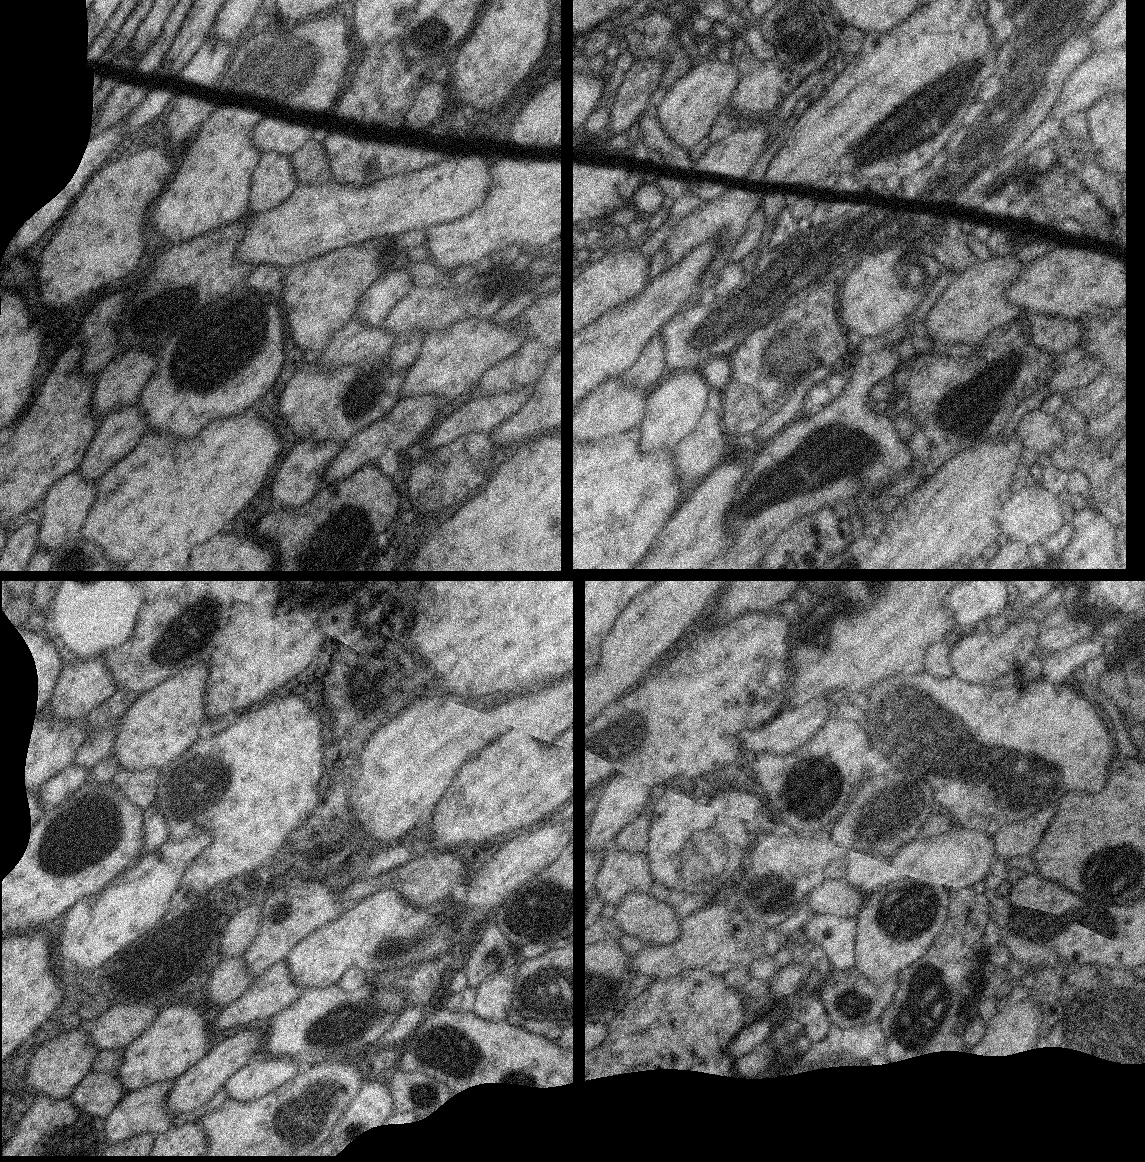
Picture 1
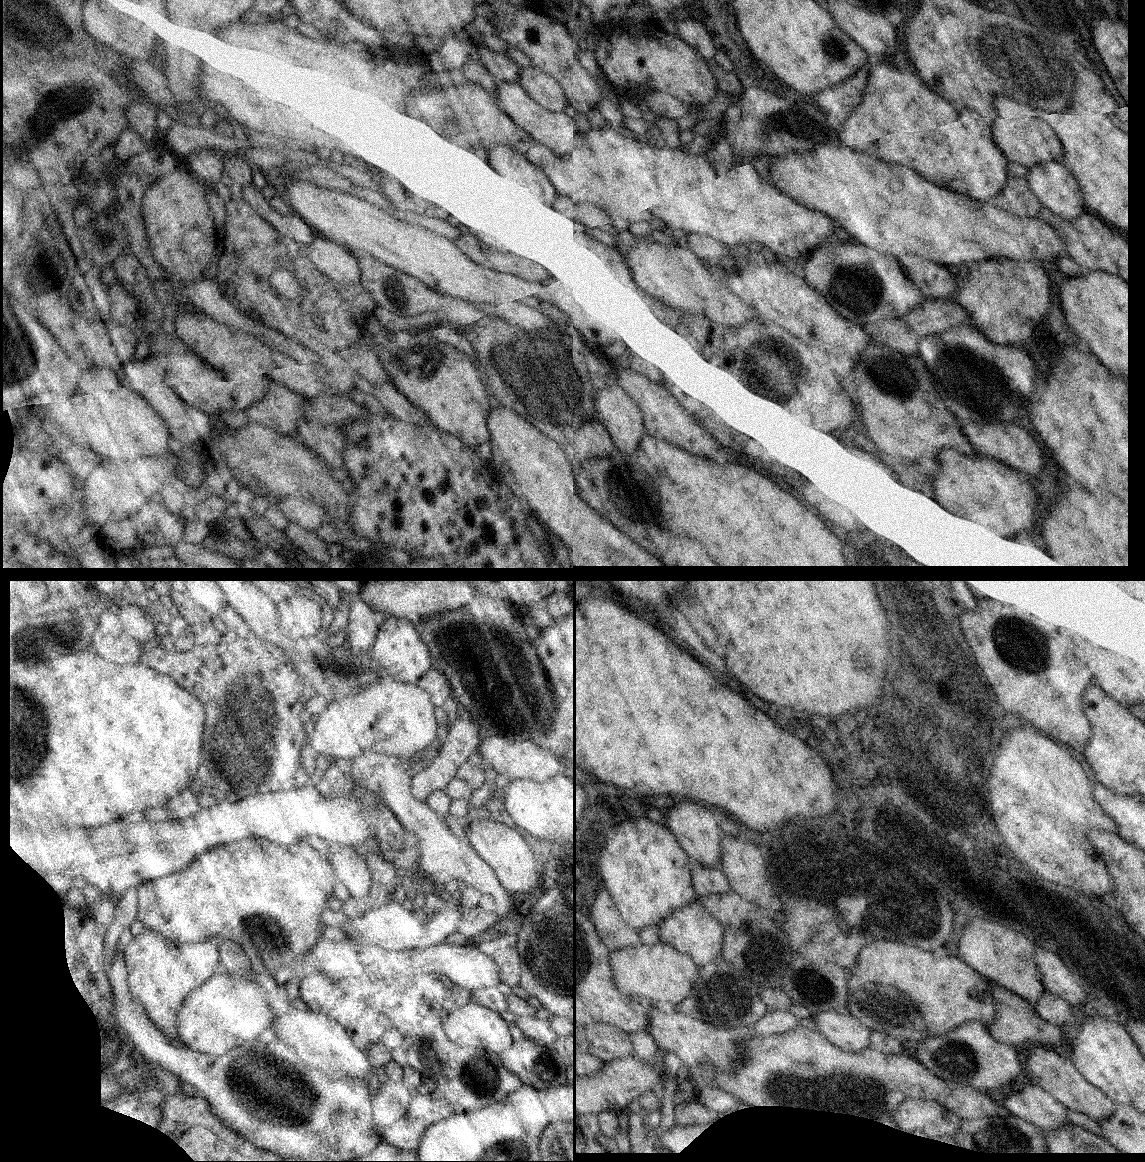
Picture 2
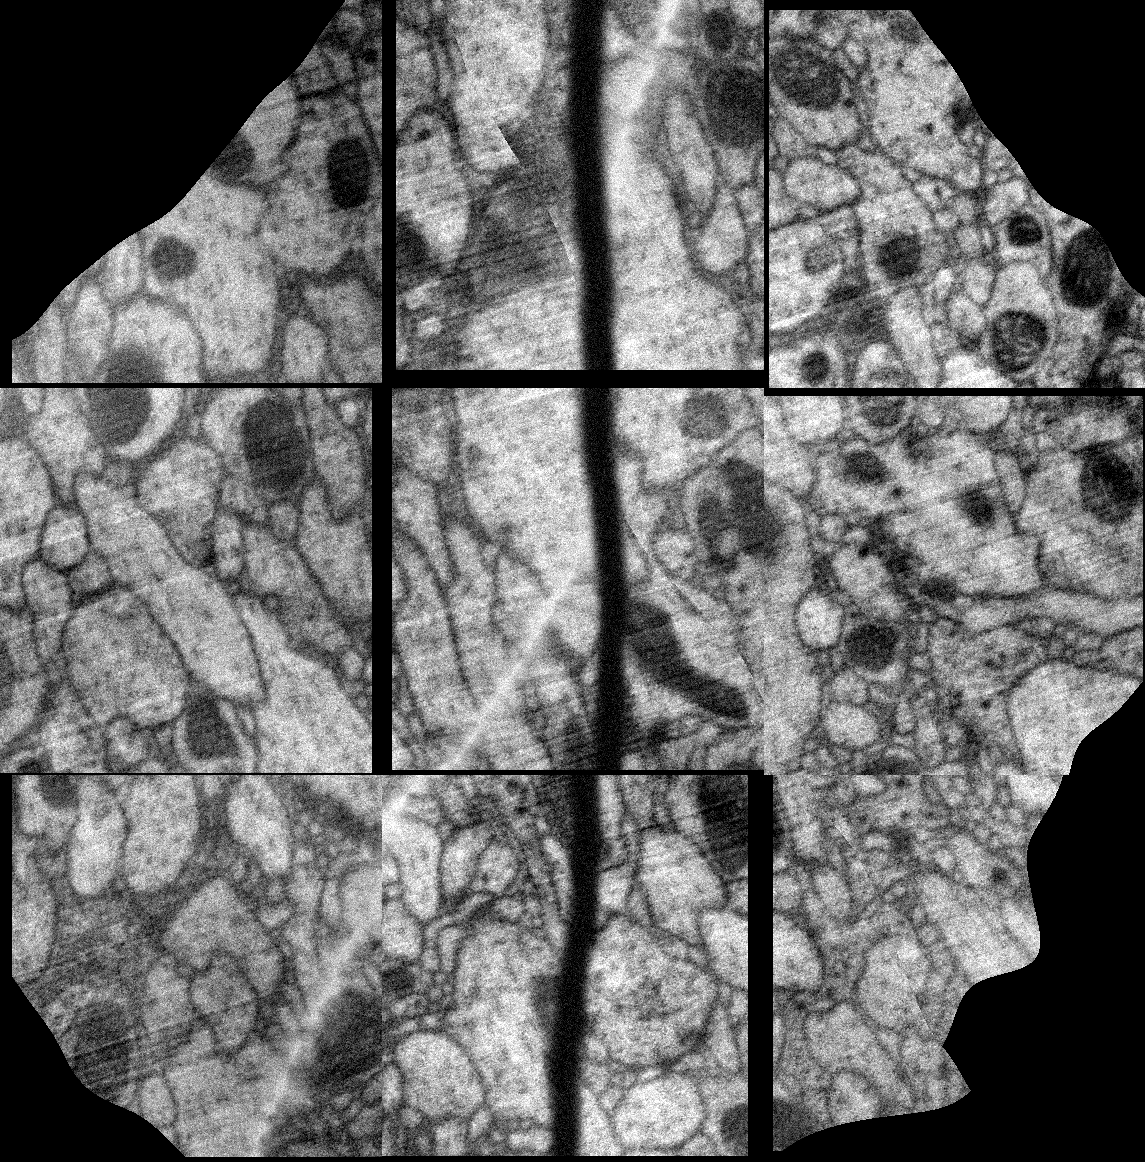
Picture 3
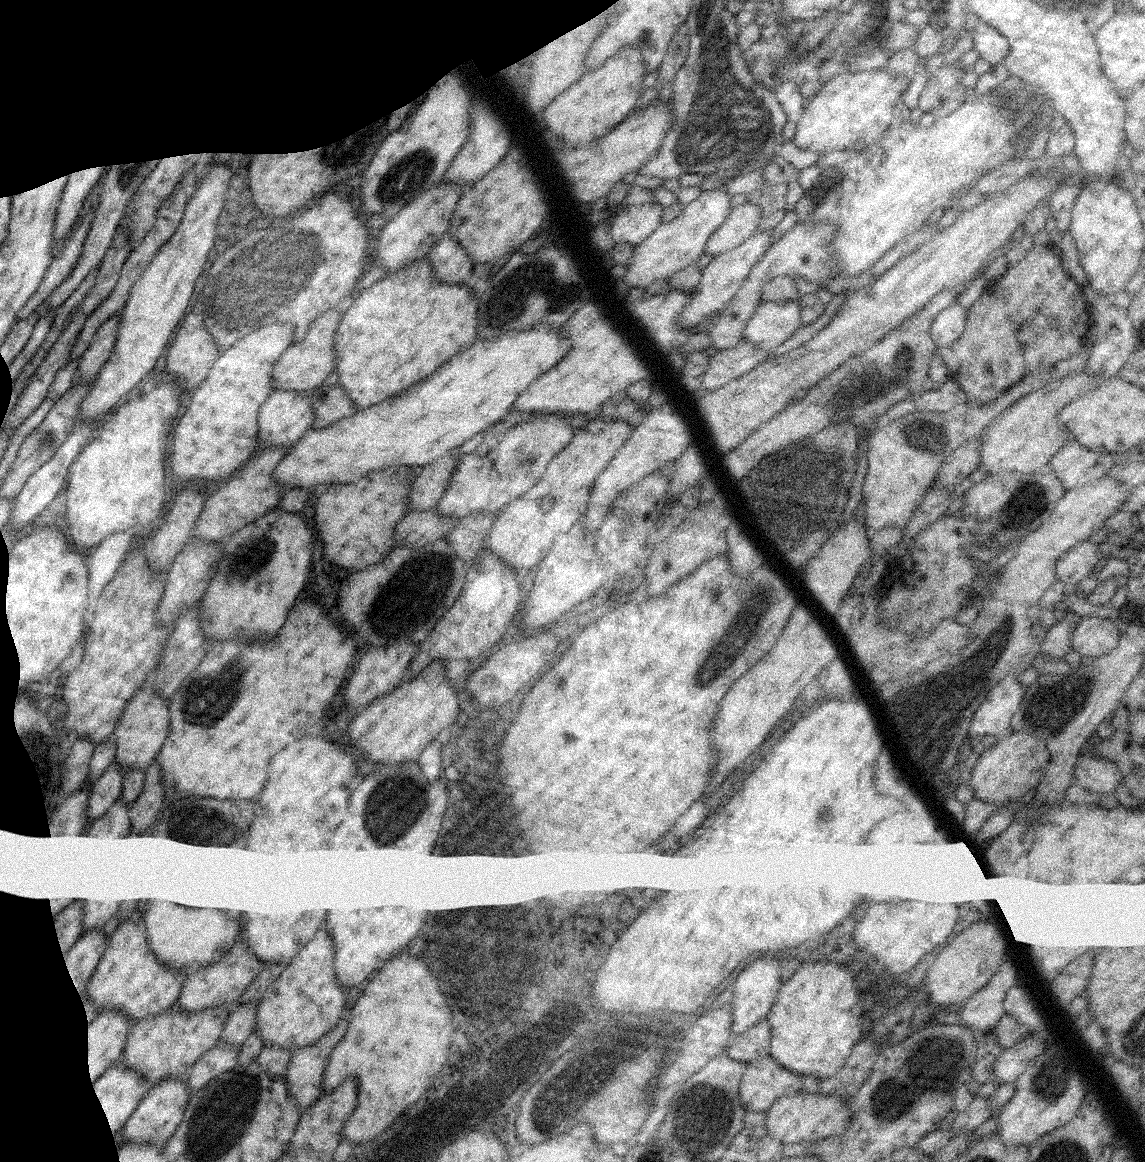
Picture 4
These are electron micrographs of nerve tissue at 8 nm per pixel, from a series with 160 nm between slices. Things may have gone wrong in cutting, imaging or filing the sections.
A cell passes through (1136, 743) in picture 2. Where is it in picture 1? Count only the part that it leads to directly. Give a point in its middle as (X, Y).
(165, 721)

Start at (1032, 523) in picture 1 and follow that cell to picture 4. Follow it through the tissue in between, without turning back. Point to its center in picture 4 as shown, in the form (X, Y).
(1091, 637)

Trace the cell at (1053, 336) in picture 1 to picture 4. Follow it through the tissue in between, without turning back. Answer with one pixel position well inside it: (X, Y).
(1074, 466)

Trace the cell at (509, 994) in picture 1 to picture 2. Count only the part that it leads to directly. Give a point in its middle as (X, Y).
(843, 1031)

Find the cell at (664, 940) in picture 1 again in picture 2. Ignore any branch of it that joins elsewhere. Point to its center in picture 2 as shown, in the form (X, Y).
(653, 972)

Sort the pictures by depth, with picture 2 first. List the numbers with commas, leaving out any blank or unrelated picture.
2, 4, 3, 1

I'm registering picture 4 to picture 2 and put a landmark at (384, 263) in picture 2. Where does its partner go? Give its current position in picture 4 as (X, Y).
(908, 322)

